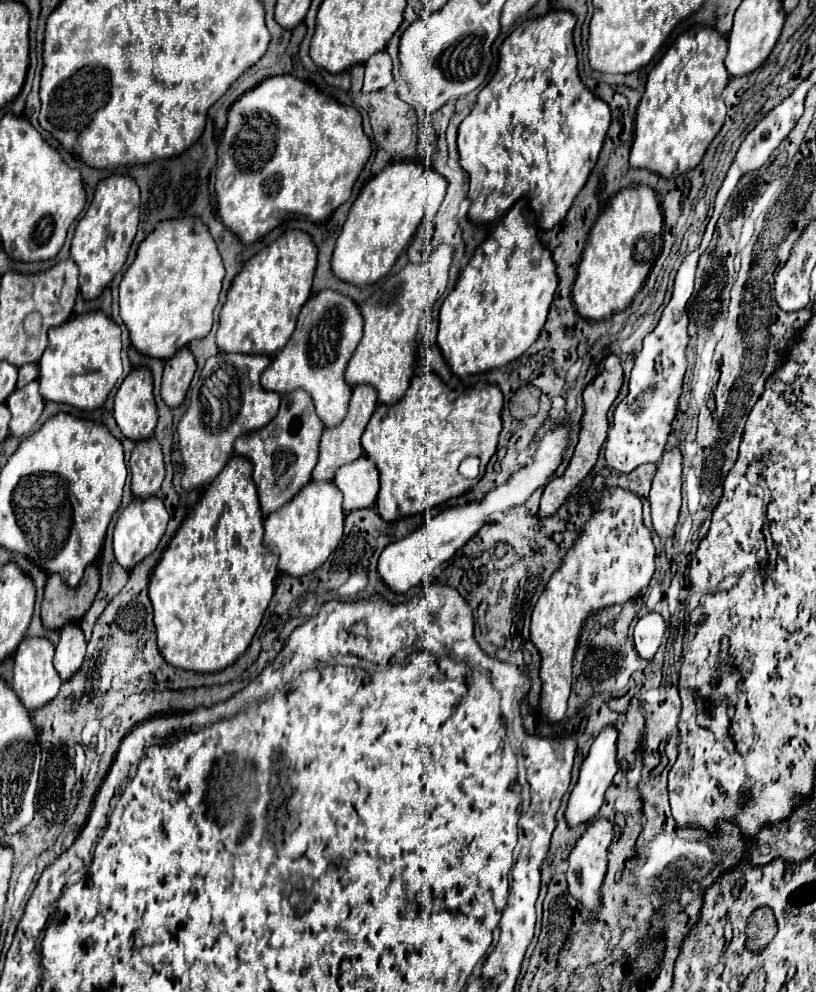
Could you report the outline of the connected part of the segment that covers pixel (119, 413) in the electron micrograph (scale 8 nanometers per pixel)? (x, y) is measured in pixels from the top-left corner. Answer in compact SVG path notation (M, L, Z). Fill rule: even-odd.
M138 366L124 378L114 396L114 418L122 434L134 442L146 440L154 434L158 410L152 392L152 372L144 366Z

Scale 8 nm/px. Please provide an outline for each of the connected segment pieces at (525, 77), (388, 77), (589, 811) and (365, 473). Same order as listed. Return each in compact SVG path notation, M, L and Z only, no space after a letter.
M554 10L530 20L528 26L516 28L502 42L494 76L480 90L476 106L458 128L460 164L470 176L468 218L472 222L494 222L504 216L518 198L528 198L538 228L550 230L564 220L576 194L586 184L610 128L610 108L602 98L588 90L578 76L574 24L576 16L572 12Z
M386 50L376 52L366 60L366 74L364 74L364 92L374 92L392 82L392 60Z
M606 726L598 738L594 740L590 752L588 752L588 758L584 758L582 762L582 768L580 768L580 776L578 776L578 782L572 790L572 796L568 800L568 808L566 808L566 820L570 826L578 826L578 824L586 824L588 820L592 820L602 802L604 802L604 794L606 790L612 786L612 780L618 772L618 762L616 762L616 752L618 752L618 728L616 726Z
M360 456L356 462L342 466L336 472L334 484L344 494L344 512L370 508L378 496L378 468L368 456Z

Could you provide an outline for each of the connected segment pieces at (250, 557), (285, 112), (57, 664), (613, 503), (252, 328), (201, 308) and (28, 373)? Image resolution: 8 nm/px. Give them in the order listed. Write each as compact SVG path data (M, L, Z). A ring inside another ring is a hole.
M234 454L186 516L150 578L148 594L154 608L158 650L164 660L176 668L202 674L232 666L250 646L262 622L274 594L276 576L278 556L264 546L264 516L260 512L256 486L252 484L252 466L244 456Z
M292 74L266 78L240 96L228 110L228 124L218 144L218 214L244 244L274 230L288 214L300 214L312 222L325 222L344 200L348 200L356 178L368 162L370 150L370 142L362 132L362 118L354 108L342 106Z
M72 622L60 628L60 642L56 646L54 668L58 670L62 680L68 680L82 666L84 654L86 654L86 640L80 626Z
M602 488L602 494L594 506L590 520L580 528L578 540L566 552L560 568L552 574L552 578L548 580L548 588L544 588L542 596L538 598L532 610L534 618L532 618L530 630L532 630L532 642L542 656L540 678L544 686L542 686L540 708L546 720L562 720L566 714L566 702L570 696L570 682L572 682L572 656L574 656L578 634L584 620L592 612L604 606L622 604L636 598L642 590L648 588L652 576L654 576L654 544L652 544L652 534L642 524L640 498L622 488Z
M286 230L278 240L252 256L228 290L220 310L218 348L242 354L276 354L288 342L300 308L312 296L312 278L318 264L318 248L302 230Z
M172 218L162 220L144 238L136 252L136 260L126 270L120 282L120 316L130 332L132 346L146 356L168 360L172 352L188 346L196 338L204 338L212 328L212 312L218 304L220 288L224 280L224 266L216 242L208 226L200 218Z
M24 364L20 370L18 370L18 388L26 386L28 382L36 380L38 378L38 366L36 364Z

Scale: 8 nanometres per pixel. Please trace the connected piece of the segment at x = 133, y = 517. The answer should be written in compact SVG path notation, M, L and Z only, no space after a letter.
M152 496L152 498L134 498L120 514L116 526L114 526L114 556L116 562L130 570L132 566L136 566L138 562L142 562L148 554L152 554L160 542L160 538L166 532L166 524L168 524L168 510L164 506L164 500L160 496Z

